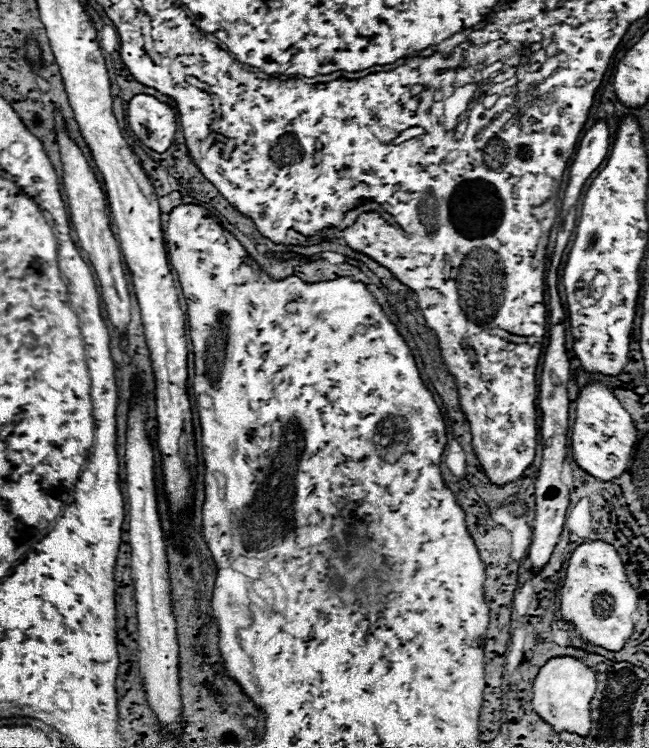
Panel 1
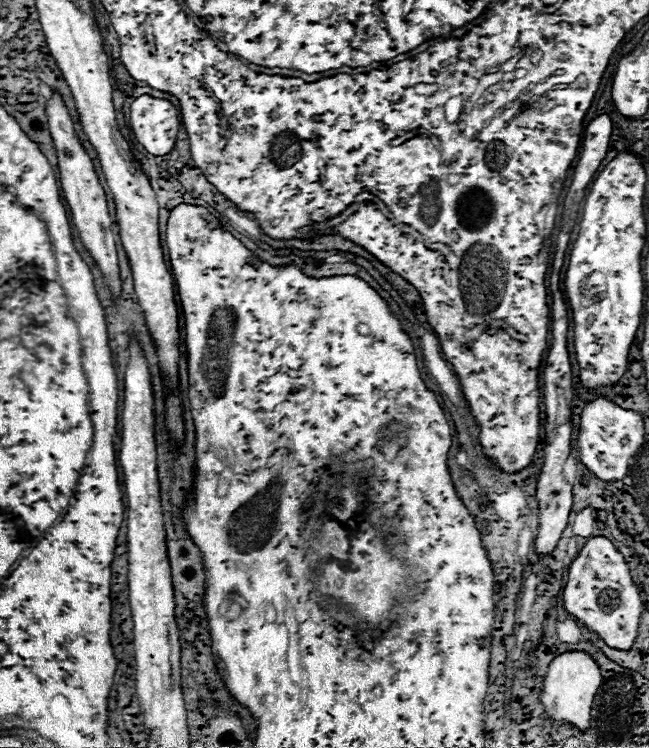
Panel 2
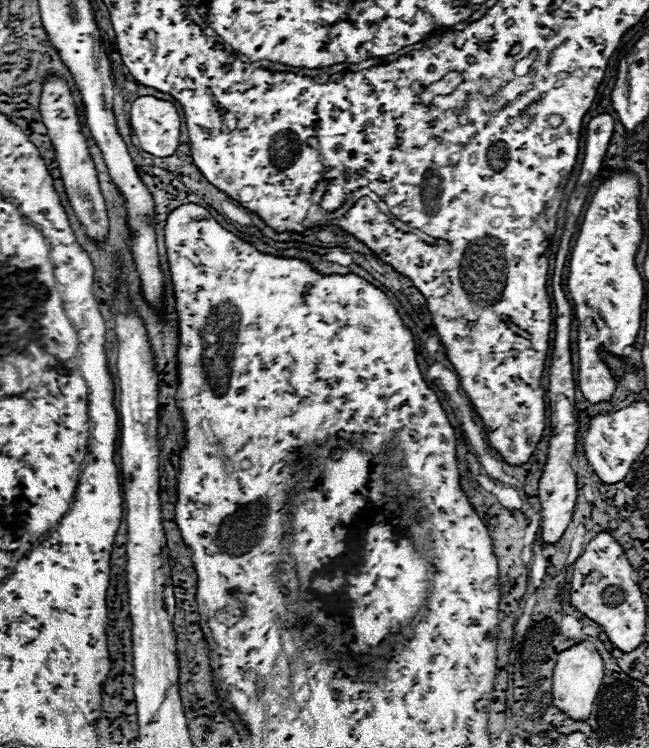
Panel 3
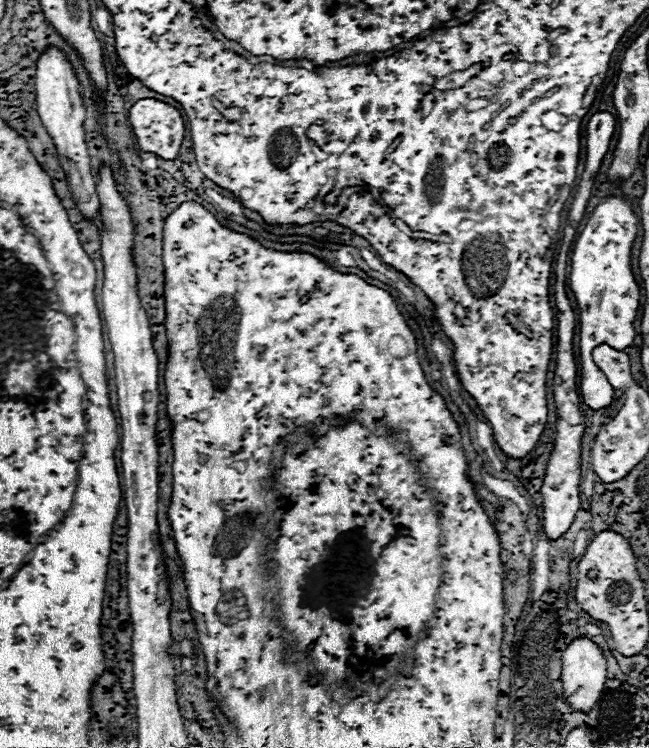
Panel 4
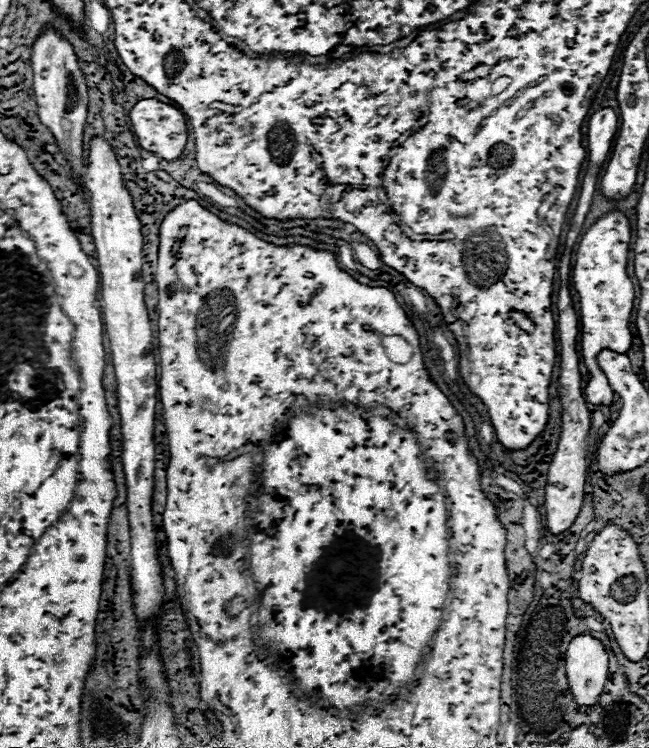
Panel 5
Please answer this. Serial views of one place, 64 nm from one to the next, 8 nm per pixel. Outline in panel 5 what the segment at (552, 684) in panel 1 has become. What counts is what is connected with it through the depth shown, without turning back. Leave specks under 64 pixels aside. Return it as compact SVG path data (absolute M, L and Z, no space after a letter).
M584 634L570 642L566 650L566 678L578 706L598 702L608 678L608 654L600 640Z

